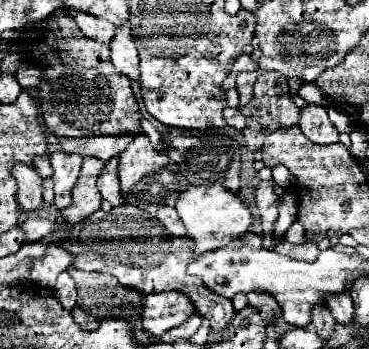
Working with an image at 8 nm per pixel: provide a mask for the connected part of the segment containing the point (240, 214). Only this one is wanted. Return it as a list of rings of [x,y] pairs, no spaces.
[[[213,185],[213,187],[189,187],[187,191],[183,191],[175,203],[175,209],[187,229],[185,237],[195,241],[195,257],[207,253],[207,251],[215,251],[221,249],[225,245],[229,245],[231,241],[235,241],[237,237],[241,237],[253,223],[251,211],[249,207],[241,201],[239,195],[227,191],[221,185]]]

